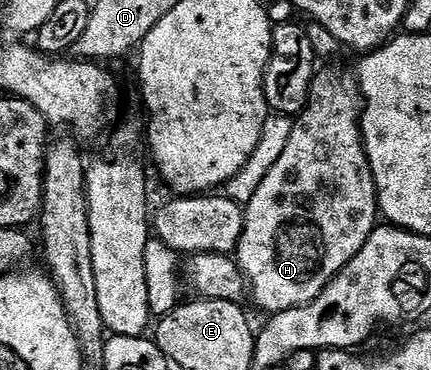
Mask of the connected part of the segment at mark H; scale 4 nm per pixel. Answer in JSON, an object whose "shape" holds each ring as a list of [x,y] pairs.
{"shape":[[[320,66],[311,82],[309,101],[295,119],[285,154],[273,165],[269,177],[261,181],[253,201],[245,204],[245,229],[237,248],[237,262],[249,284],[250,298],[255,298],[256,305],[266,313],[314,301],[375,231],[375,215],[377,219],[380,214],[379,194],[363,144],[363,105],[354,70]]]}

